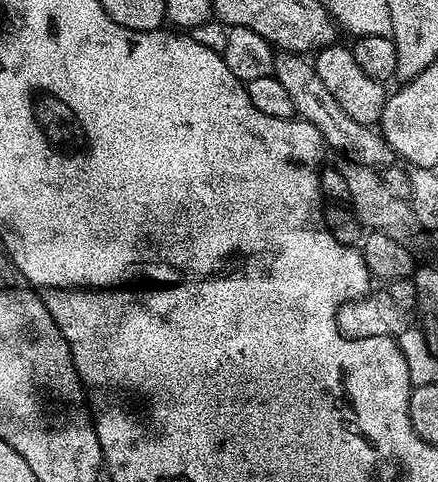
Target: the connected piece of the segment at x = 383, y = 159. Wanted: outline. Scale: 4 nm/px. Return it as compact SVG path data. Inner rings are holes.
M299 53L280 54L276 56L273 74L275 79L284 86L285 93L293 103L295 115L317 126L323 136L324 144L330 150L333 148L342 151L345 155L343 157L348 162L355 163L360 167L383 168L382 166L388 161L392 150L382 134L370 124L353 121L341 109L341 105L334 100L329 89L322 84L321 77L317 75L314 64L308 58Z

